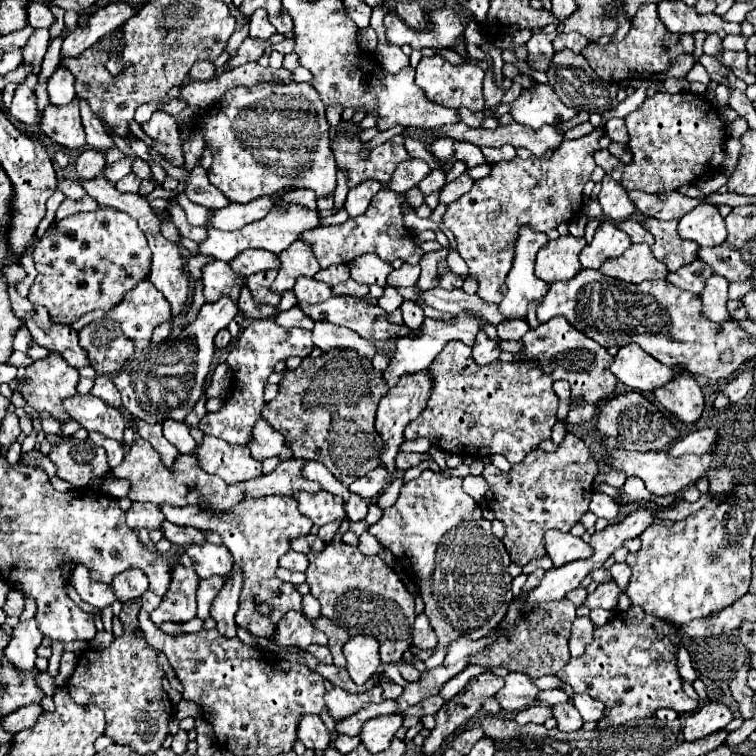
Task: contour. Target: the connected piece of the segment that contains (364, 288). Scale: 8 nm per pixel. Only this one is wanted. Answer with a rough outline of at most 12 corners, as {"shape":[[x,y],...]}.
{"shape":[[354,279],[334,285],[334,295],[366,297],[368,285]]}

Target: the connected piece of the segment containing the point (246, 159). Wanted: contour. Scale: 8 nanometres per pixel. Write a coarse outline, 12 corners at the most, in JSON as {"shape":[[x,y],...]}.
{"shape":[[310,83],[230,89],[200,119],[230,201],[336,191]]}

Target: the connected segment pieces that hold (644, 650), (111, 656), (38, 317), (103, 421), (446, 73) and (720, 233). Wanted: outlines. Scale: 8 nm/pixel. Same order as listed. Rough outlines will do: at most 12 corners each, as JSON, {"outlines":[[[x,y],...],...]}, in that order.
{"outlines":[[[632,605],[556,675],[604,703],[604,731],[692,713],[692,637]],[[132,631],[84,651],[68,681],[106,735],[136,753],[162,747],[170,701],[158,651]],[[10,289],[12,311],[38,345],[62,353],[68,365],[88,367],[78,333],[52,325],[48,311]],[[74,395],[64,409],[88,431],[122,441],[118,409],[94,395]],[[422,57],[416,85],[452,109],[484,109],[484,71]],[[698,205],[678,221],[678,233],[700,247],[726,239],[718,207]]]}

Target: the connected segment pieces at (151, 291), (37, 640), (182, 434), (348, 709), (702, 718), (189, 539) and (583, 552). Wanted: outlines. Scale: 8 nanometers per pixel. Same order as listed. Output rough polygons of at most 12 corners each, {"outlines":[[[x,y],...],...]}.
{"outlines":[[[148,279],[106,315],[136,351],[170,317],[168,301]],[[34,619],[20,621],[4,649],[18,673],[36,669],[42,633]],[[164,421],[164,437],[180,451],[192,453],[196,441],[186,423]],[[380,685],[360,695],[326,691],[332,719],[342,721],[368,703],[384,701]],[[708,701],[688,715],[684,739],[696,741],[724,729],[734,715]],[[170,521],[162,531],[178,547],[206,541],[200,529],[178,527]],[[560,531],[544,535],[554,567],[588,559],[592,547]]]}

